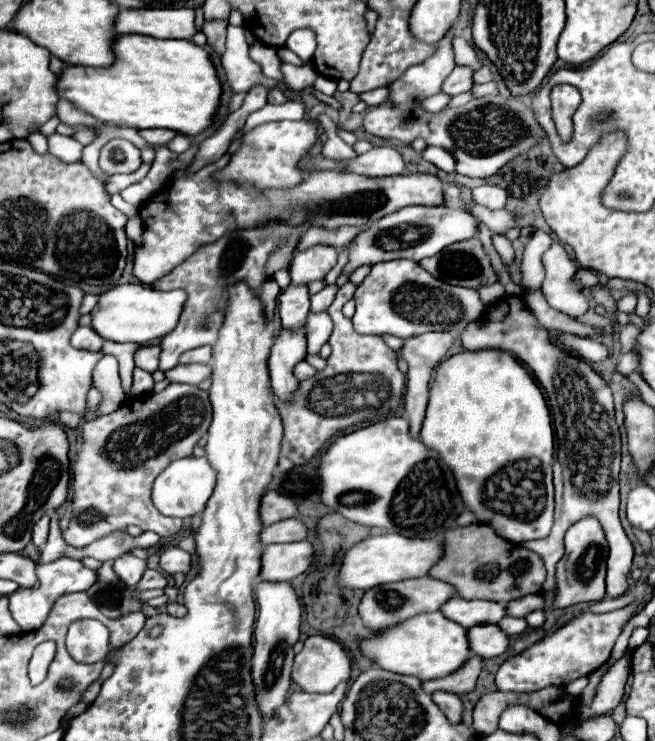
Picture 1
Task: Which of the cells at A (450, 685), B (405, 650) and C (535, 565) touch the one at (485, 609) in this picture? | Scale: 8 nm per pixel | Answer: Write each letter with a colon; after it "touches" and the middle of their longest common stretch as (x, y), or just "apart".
A: apart
B: touches (452, 620)
C: touches (494, 601)

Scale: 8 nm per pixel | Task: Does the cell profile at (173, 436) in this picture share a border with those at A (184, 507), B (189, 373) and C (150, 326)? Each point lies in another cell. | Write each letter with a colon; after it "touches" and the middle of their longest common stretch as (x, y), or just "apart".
A: touches (152, 486)
B: touches (186, 385)
C: apart

